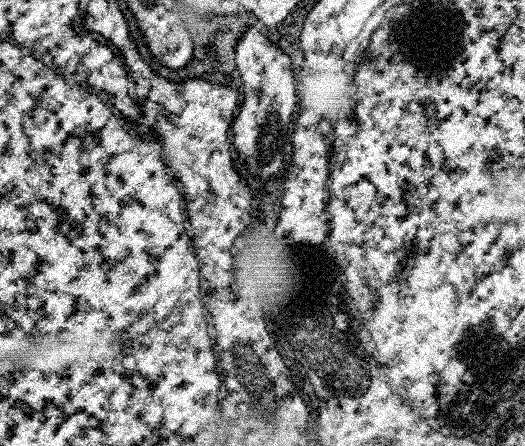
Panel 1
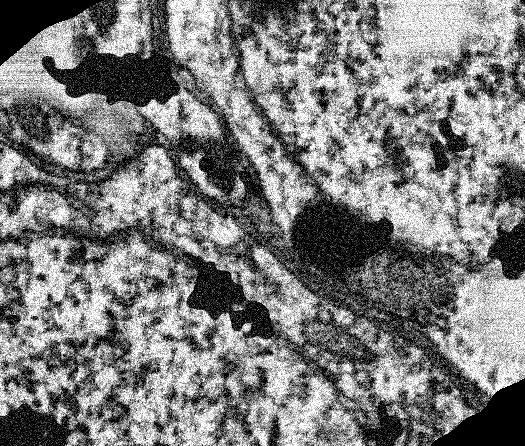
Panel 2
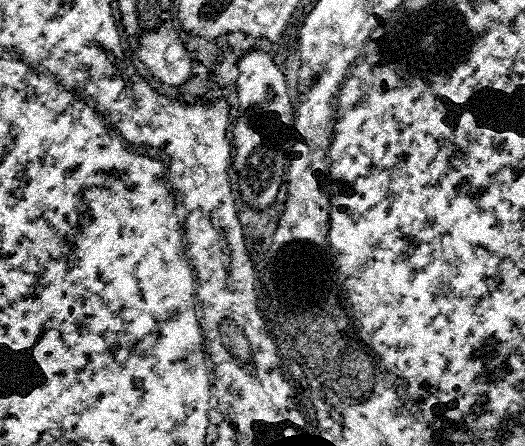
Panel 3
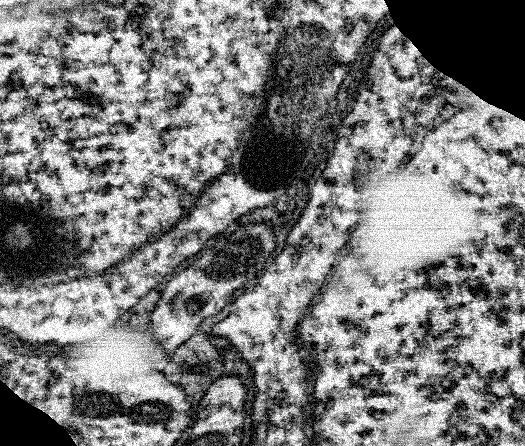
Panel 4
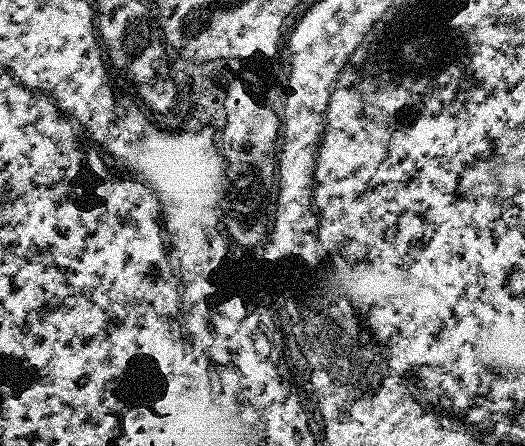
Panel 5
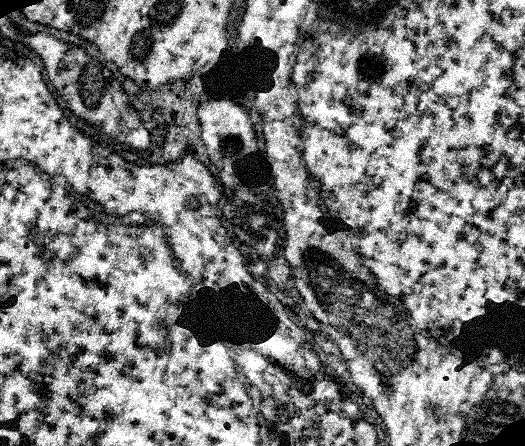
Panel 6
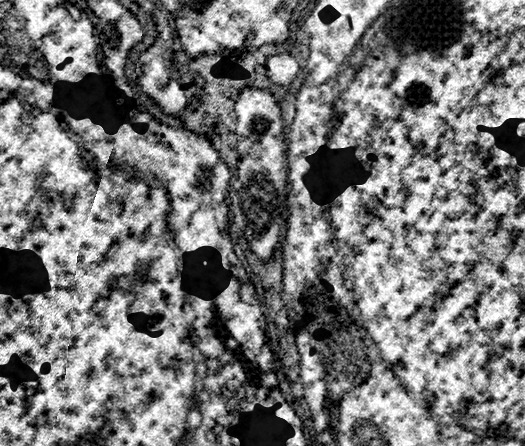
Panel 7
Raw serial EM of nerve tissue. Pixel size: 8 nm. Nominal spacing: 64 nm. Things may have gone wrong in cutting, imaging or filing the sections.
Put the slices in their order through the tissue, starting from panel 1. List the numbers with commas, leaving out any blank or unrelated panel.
1, 2, 3, 4, 5, 6, 7

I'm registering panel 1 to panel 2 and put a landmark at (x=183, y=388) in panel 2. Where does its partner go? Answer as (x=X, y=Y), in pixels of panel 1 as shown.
(x=97, y=301)

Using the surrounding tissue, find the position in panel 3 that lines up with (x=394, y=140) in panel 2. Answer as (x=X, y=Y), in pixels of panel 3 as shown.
(x=417, y=242)

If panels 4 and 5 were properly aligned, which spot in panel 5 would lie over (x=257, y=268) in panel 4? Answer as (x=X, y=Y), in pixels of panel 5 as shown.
(x=226, y=194)

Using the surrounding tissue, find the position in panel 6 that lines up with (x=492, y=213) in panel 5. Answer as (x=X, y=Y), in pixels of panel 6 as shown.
(x=471, y=151)

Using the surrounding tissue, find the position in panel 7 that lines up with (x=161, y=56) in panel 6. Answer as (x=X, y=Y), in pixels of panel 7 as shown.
(x=221, y=18)

